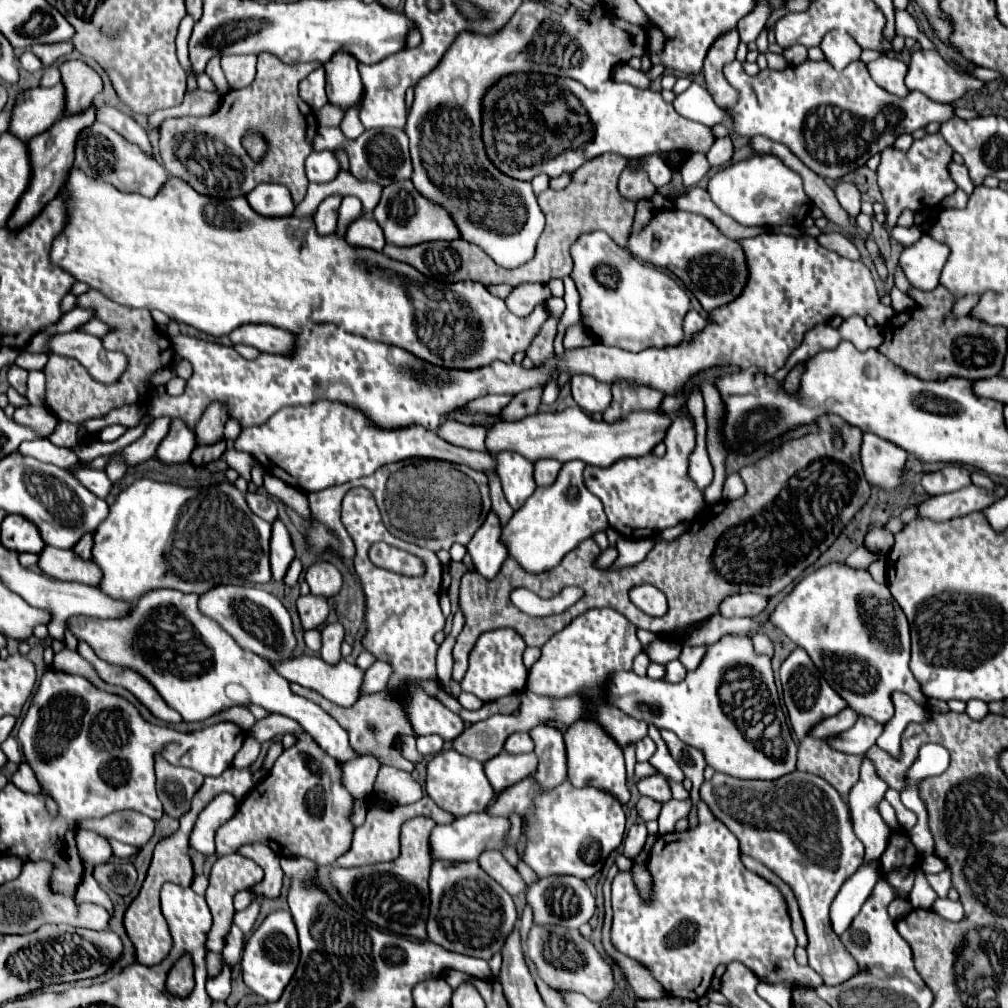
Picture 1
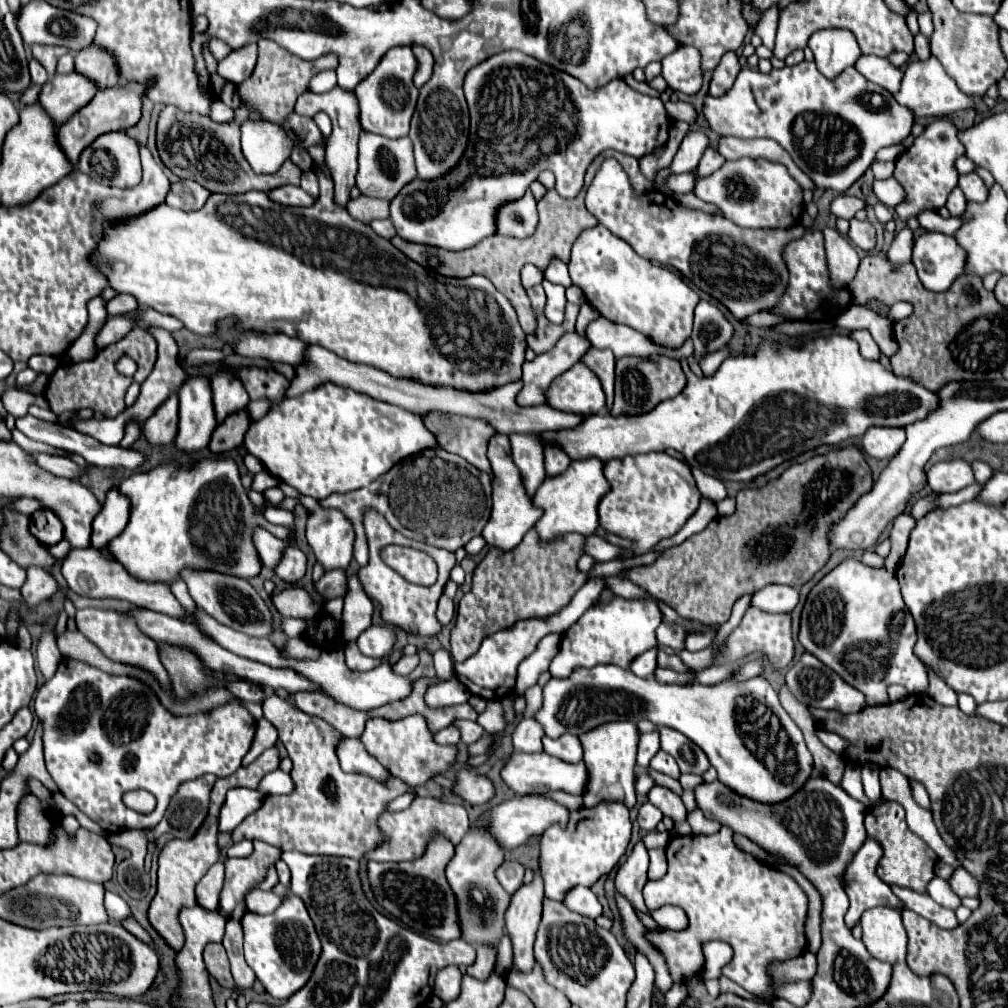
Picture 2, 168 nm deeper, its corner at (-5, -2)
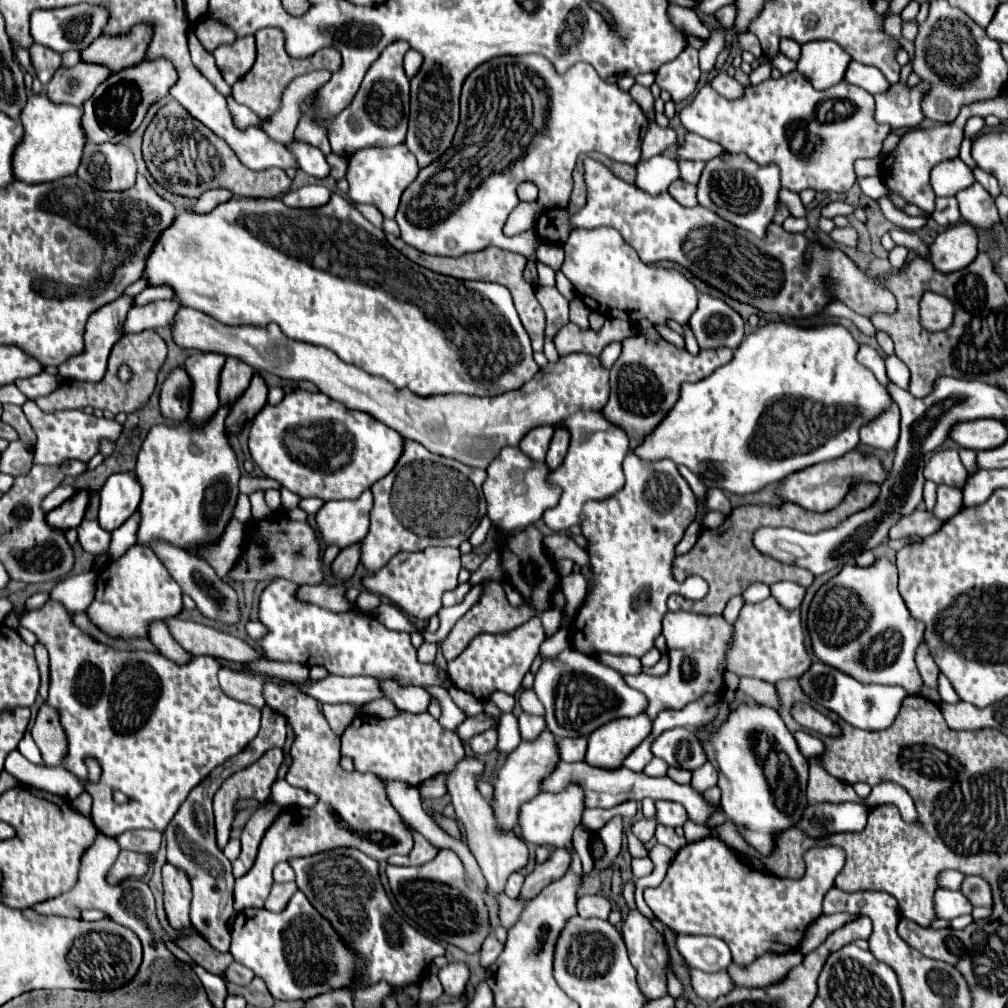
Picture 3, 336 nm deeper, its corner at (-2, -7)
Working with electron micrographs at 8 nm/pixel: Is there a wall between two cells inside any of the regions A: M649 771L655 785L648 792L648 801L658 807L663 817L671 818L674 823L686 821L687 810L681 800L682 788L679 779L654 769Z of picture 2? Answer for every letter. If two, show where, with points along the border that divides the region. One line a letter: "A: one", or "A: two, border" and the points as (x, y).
A: two, border (655, 784), (658, 783), (669, 787), (680, 795)

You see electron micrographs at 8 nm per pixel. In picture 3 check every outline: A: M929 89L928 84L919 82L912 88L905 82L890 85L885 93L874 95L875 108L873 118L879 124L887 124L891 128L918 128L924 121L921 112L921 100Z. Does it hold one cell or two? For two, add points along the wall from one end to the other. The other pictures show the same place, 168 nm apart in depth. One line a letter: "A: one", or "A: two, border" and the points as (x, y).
A: one

